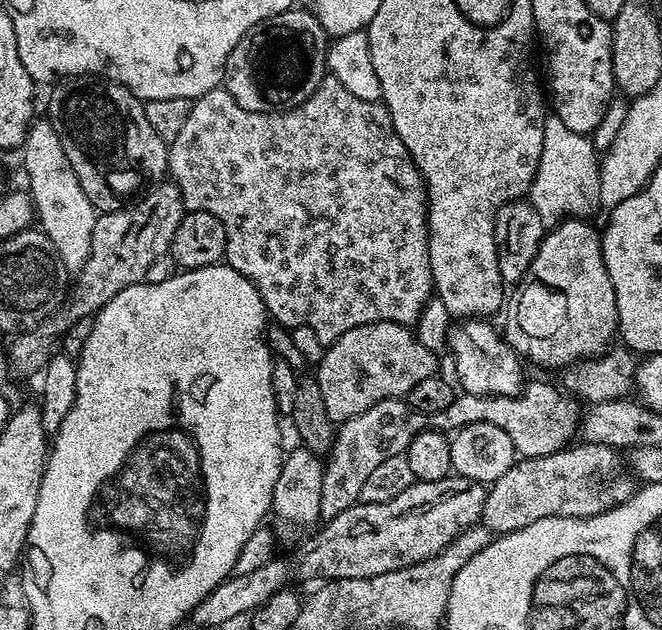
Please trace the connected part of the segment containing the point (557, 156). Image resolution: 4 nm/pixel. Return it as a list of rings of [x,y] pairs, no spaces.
[[[554,114],[545,117],[542,153],[529,188],[528,201],[541,215],[546,228],[557,226],[569,218],[588,218],[597,208],[601,198],[600,158],[591,139],[567,129]]]

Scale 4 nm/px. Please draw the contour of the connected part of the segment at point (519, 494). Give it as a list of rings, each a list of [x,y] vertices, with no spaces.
[[[577,443],[564,448],[561,452],[546,454],[538,458],[517,459],[502,478],[498,478],[484,493],[484,505],[480,520],[493,534],[503,534],[522,530],[522,526],[530,526],[530,522],[538,522],[538,518],[590,518],[602,514],[606,510],[616,508],[626,502],[637,491],[638,484],[631,471],[626,467],[621,453],[607,444]]]

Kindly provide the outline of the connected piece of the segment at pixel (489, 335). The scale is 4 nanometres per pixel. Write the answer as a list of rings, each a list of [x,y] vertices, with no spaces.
[[[464,318],[448,330],[447,351],[456,363],[456,376],[465,393],[470,396],[516,396],[526,383],[520,369],[521,357],[510,347],[503,335],[484,318]]]

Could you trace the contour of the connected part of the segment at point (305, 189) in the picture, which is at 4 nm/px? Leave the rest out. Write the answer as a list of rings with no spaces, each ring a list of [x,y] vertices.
[[[325,75],[318,90],[314,90],[314,94],[306,98],[306,102],[275,112],[246,110],[238,106],[238,102],[234,102],[234,98],[223,86],[202,94],[192,101],[192,109],[182,130],[178,130],[178,138],[170,142],[168,172],[171,183],[176,184],[182,194],[187,211],[205,211],[214,214],[222,222],[226,234],[224,255],[227,264],[252,281],[262,298],[265,313],[275,323],[283,324],[289,330],[298,326],[310,326],[310,330],[318,334],[318,342],[327,346],[346,334],[346,330],[363,328],[374,322],[385,320],[395,324],[415,325],[424,309],[424,303],[433,299],[428,249],[428,197],[424,180],[421,179],[402,138],[398,138],[394,130],[388,107],[380,100],[366,102],[355,94],[350,94],[350,90],[346,90],[346,86],[338,82],[338,78]]]

